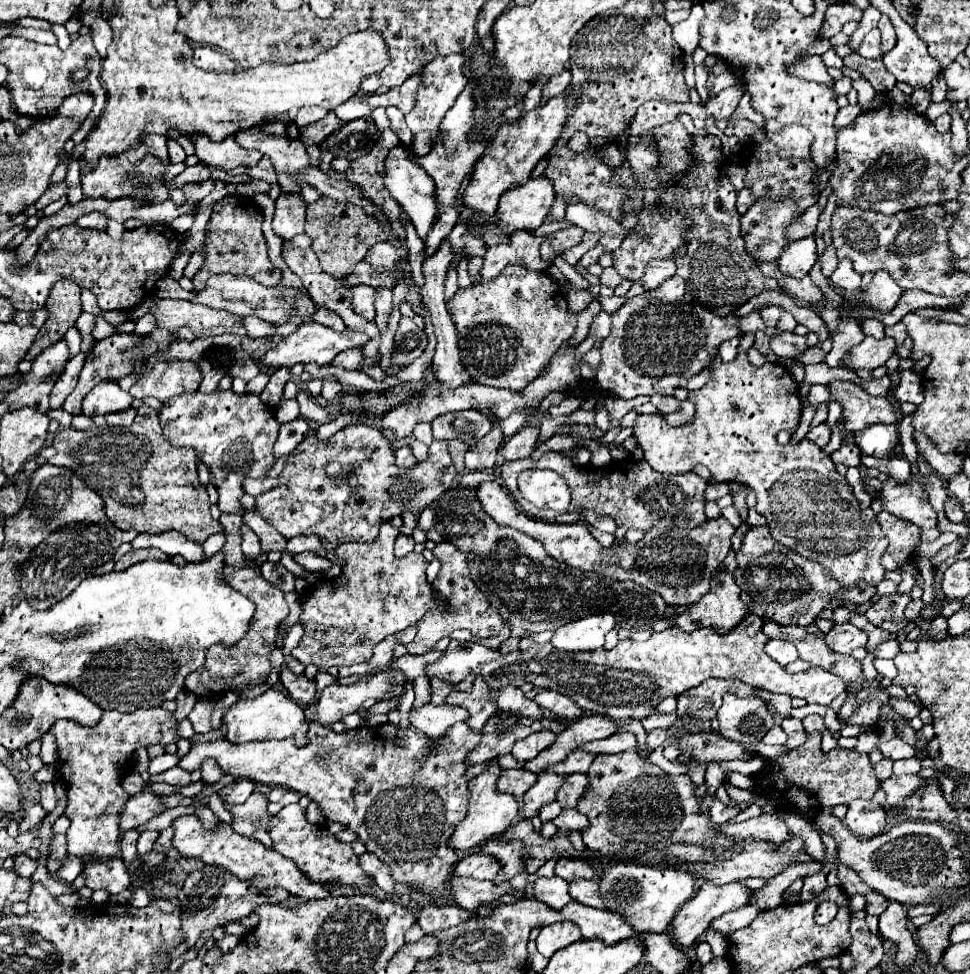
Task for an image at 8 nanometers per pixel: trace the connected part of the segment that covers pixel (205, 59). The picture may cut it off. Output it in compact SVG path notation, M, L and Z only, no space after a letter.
M195 47L193 63L195 63L195 67L205 69L205 71L217 71L217 73L235 71L235 61L231 61L227 55L219 53L219 51L213 51L211 47Z

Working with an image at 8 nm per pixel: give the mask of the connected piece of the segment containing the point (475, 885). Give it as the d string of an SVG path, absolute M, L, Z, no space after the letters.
M455 877L455 883L451 883L451 891L455 891L455 895L451 895L451 899L463 909L475 911L481 903L491 903L493 907L499 905L499 897L505 895L509 889L511 889L509 883L493 885L491 881Z

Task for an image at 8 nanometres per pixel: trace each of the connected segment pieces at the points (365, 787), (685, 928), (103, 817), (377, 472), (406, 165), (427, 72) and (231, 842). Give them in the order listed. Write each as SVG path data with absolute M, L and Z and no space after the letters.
M309 723L309 743L297 747L291 739L283 741L249 741L235 745L227 739L213 743L193 745L189 755L179 761L179 767L193 771L199 769L203 759L213 757L227 775L249 777L255 783L269 787L287 787L301 795L309 795L323 811L329 821L347 825L355 831L359 839L367 845L369 853L375 853L383 863L391 867L391 875L397 883L409 883L413 889L429 895L435 905L449 903L449 879L457 863L455 849L449 847L451 831L467 815L469 805L469 779L465 771L469 767L467 753L479 745L481 735L471 733L467 723L455 723L447 735L437 743L435 751L427 751L427 735L415 727L401 729L399 725L381 727L359 727L347 733L335 733L331 727L319 727L319 723Z
M709 881L703 883L701 889L699 889L699 893L697 893L693 899L689 899L689 901L679 909L679 913L675 915L675 919L671 921L673 941L675 941L679 947L691 947L691 945L697 941L697 937L699 937L703 931L709 929L709 925L711 925L713 919L721 917L721 915L727 913L727 911L733 911L733 909L737 909L737 907L743 907L743 905L747 903L747 899L749 899L749 889L747 889L745 885L741 885L741 883L737 883L737 881L727 883L727 885L721 885L721 887L717 887L717 885L709 883Z
M161 707L137 709L133 713L105 711L103 719L95 727L83 727L73 721L57 721L49 731L55 735L58 747L58 774L66 781L69 803L65 813L71 819L67 835L67 859L57 871L59 881L71 885L79 875L85 859L99 857L109 859L119 851L119 811L129 799L121 787L123 777L131 767L131 757L145 745L169 745L177 743L177 721L173 713Z
M349 425L327 441L319 441L315 433L303 439L297 449L285 457L279 487L255 497L255 507L285 539L317 535L325 549L335 549L347 541L373 543L383 519L391 521L407 511L415 515L421 513L451 487L453 479L455 467L447 451L447 441L433 441L429 457L413 469L403 471L395 467L393 445L391 441L383 441L379 429Z
M405 145L393 147L385 159L385 187L397 199L397 203L405 209L405 213L411 217L411 223L415 225L419 237L425 239L427 231L431 229L439 213L435 203L435 185L429 179L429 175L409 157L409 149Z
M463 53L449 55L449 57L437 57L429 65L425 65L423 75L421 75L421 87L415 95L415 107L411 113L405 115L407 125L415 135L413 151L417 155L427 155L427 151L431 151L431 147L435 145L435 139L439 135L439 123L443 121L443 115L447 113L447 109L453 107L455 99L467 85L467 79L463 75L465 67L467 67L467 57Z
M183 815L173 823L175 829L175 837L173 837L173 847L187 857L199 857L203 859L207 865L219 865L225 867L227 871L231 871L233 875L237 875L243 881L251 881L257 887L265 887L265 889L273 889L273 887L283 887L289 893L309 901L309 899L325 899L325 897L337 897L337 895L361 895L365 891L369 891L369 887L359 889L359 887L351 887L351 885L343 885L343 883L315 883L311 879L307 879L307 875L303 875L303 871L299 871L299 867L295 867L295 863L291 863L291 859L279 855L275 849L267 849L263 847L263 843L255 841L255 839L245 839L243 835L239 837L231 825L219 823L219 827L215 831L205 831L201 821L195 815Z

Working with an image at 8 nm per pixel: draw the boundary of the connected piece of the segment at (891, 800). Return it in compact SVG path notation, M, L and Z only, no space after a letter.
M891 775L889 779L881 781L881 789L887 795L887 803L891 807L899 807L909 795L913 795L919 787L923 787L927 781L919 775Z

